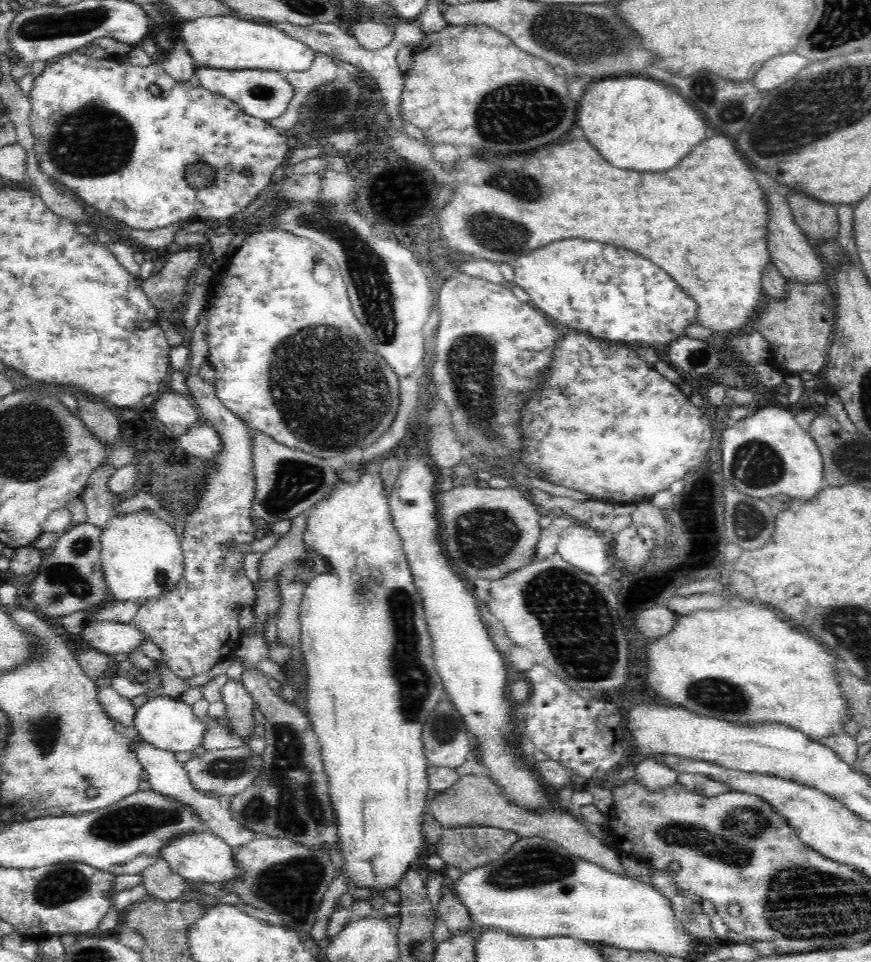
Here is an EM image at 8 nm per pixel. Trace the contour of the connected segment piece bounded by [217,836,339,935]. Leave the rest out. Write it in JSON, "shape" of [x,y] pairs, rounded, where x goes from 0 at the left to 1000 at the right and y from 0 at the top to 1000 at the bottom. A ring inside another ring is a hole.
{"shape":[[[300,869],[278,879],[268,880],[268,890],[271,900],[277,904],[274,912],[249,922],[261,929],[271,929],[285,942],[321,950],[326,963],[347,972],[355,972],[361,965],[363,948],[370,940],[372,928],[389,906],[375,881],[356,884],[332,871]]]}

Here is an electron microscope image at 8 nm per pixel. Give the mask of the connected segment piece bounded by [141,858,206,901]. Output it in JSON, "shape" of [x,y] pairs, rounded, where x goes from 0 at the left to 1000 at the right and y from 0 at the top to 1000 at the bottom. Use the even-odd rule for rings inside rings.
{"shape":[[[184,892],[177,898],[169,900],[163,906],[164,920],[168,922],[170,932],[185,933],[186,936],[202,936],[208,933],[211,926],[218,925],[237,929],[224,923],[218,923],[216,916],[202,909],[194,896]]]}

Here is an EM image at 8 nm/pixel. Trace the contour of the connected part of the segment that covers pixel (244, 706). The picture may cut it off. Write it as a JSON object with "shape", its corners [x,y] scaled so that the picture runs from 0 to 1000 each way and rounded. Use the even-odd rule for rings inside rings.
{"shape":[[[262,706],[254,715],[254,728],[259,735],[259,743],[264,749],[264,765],[277,765],[282,771],[294,756],[292,752],[293,728],[285,720],[279,708]]]}

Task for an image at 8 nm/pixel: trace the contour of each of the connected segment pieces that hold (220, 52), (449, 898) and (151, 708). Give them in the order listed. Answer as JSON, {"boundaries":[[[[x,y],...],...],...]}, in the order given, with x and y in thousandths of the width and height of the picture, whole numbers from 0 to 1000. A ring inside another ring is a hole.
{"boundaries":[[[[239,17],[226,19],[226,21],[214,22],[211,27],[209,27],[208,40],[211,42],[217,57],[225,62],[225,70],[264,73],[296,71],[299,73],[315,73],[327,77],[328,75],[347,75],[354,73],[358,63],[362,61],[363,55],[349,46],[349,44],[318,31],[312,26],[294,25],[289,21],[274,21],[266,17]]],[[[515,920],[507,923],[503,947],[518,971],[537,971],[541,967],[540,959],[543,956],[540,954],[537,945],[527,937],[527,933],[522,932]]],[[[181,722],[170,727],[164,734],[157,736],[154,747],[156,759],[168,771],[186,780],[202,782],[222,782],[230,781],[227,777],[232,773],[234,763],[238,761],[238,754],[234,753],[220,739],[220,735],[211,729],[202,729],[200,725]]]]}

